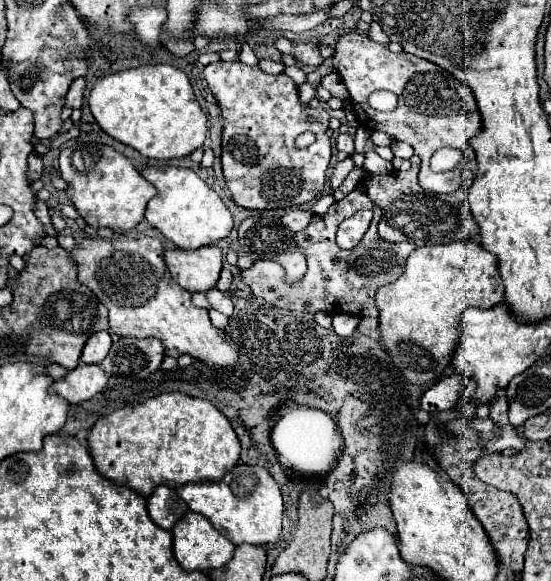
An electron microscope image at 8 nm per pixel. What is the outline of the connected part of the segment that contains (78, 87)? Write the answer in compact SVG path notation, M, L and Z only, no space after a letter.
M76 78L70 86L68 96L66 96L66 106L80 108L82 100L84 100L84 90L86 90L86 78Z

